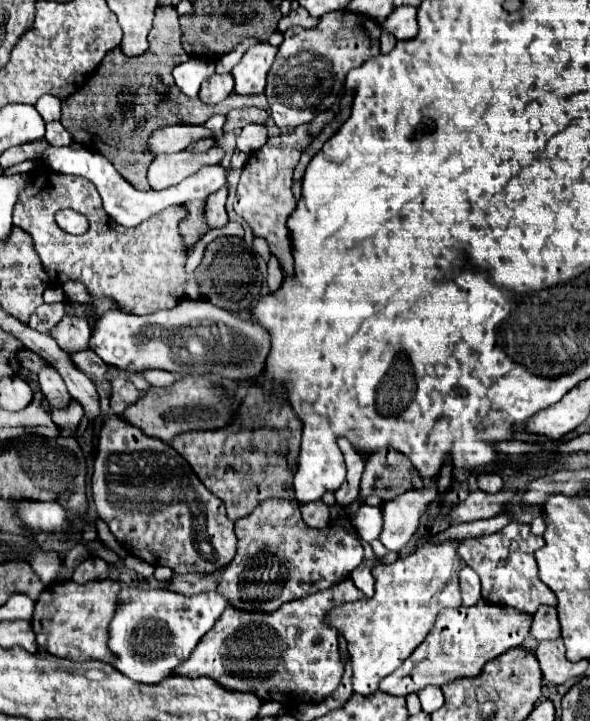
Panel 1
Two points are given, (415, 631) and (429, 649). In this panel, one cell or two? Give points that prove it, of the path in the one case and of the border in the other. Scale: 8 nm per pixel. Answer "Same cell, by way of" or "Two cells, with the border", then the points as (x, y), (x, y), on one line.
Two cells, with the border (395, 670), (423, 643), (425, 637), (429, 636), (437, 620), (437, 615), (447, 608)

